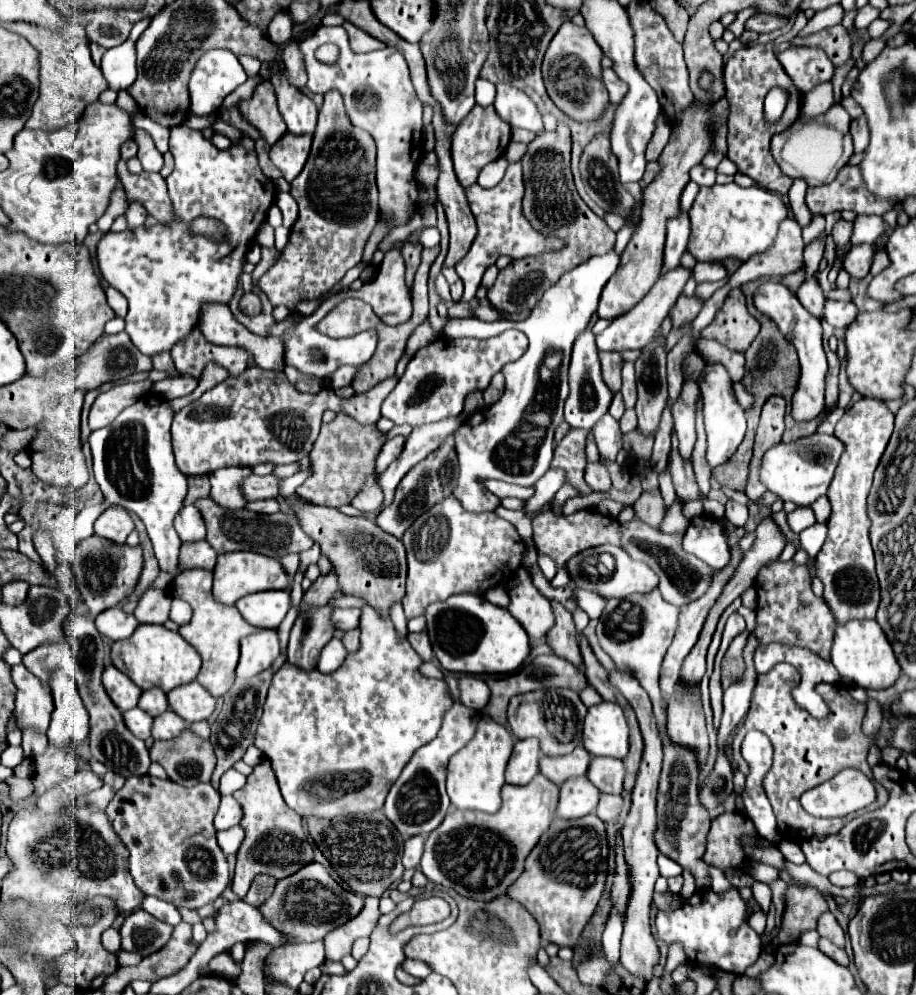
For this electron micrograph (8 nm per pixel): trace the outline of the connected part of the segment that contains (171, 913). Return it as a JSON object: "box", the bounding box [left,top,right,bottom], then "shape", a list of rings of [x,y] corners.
{"box":[141,896,181,926],"shape":[[[145,896],[145,898],[143,898],[143,902],[141,902],[141,908],[143,908],[145,912],[153,914],[155,918],[159,918],[159,920],[163,920],[163,922],[171,924],[171,926],[175,926],[175,924],[179,924],[179,922],[181,922],[181,916],[179,916],[177,908],[175,908],[173,904],[169,904],[169,902],[161,900],[161,898]]]}

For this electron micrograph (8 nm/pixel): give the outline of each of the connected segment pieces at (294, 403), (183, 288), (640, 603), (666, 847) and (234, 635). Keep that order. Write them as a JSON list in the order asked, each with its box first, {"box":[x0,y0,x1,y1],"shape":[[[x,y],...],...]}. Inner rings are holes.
[{"box":[171,366,397,476],"shape":[[[257,366],[247,368],[239,380],[233,376],[225,378],[219,382],[215,388],[207,390],[199,400],[191,402],[185,406],[181,412],[173,416],[173,426],[171,426],[171,436],[173,436],[173,454],[175,462],[181,472],[187,476],[209,476],[217,468],[227,468],[227,466],[257,466],[263,462],[273,462],[273,464],[291,464],[295,460],[305,458],[311,452],[313,442],[317,440],[319,426],[321,426],[321,416],[323,412],[335,410],[335,412],[347,412],[353,416],[357,422],[373,426],[381,418],[381,402],[387,398],[387,394],[395,388],[397,378],[387,378],[375,388],[371,388],[365,394],[355,394],[351,398],[339,398],[331,388],[323,388],[319,394],[305,394],[295,390],[283,372],[265,372]]]},{"box":[97,126,275,358],"shape":[[[175,126],[171,128],[169,150],[175,158],[175,170],[167,176],[175,220],[119,234],[107,232],[97,244],[102,278],[129,300],[125,332],[149,358],[169,352],[183,340],[197,326],[203,304],[229,304],[239,286],[247,252],[275,200],[275,184],[261,172],[253,140],[247,136],[241,144],[221,152],[199,130]],[[201,216],[221,222],[225,236],[215,240],[193,234],[191,222]]]},{"box":[597,588,679,740],"shape":[[[655,588],[653,592],[647,592],[645,596],[633,594],[627,598],[609,598],[607,608],[603,610],[597,624],[597,636],[599,636],[601,648],[613,658],[617,668],[633,670],[633,674],[649,694],[661,740],[665,740],[667,700],[659,690],[659,670],[661,670],[663,656],[677,632],[677,624],[679,624],[679,608],[663,600],[659,588]]]},{"box":[655,740,711,888],"shape":[[[669,740],[663,752],[665,752],[665,758],[663,758],[663,772],[661,772],[659,794],[657,794],[659,824],[655,832],[655,844],[661,854],[669,856],[677,864],[691,870],[691,874],[695,876],[697,888],[709,888],[707,864],[701,860],[701,856],[705,854],[705,840],[711,828],[711,820],[705,808],[701,808],[699,796],[697,796],[697,776],[699,776],[697,760],[693,752],[673,746]]]},{"box":[171,570,257,698],"shape":[[[185,570],[181,572],[171,586],[171,592],[175,598],[181,598],[193,606],[193,618],[189,624],[179,628],[179,634],[201,654],[203,666],[197,676],[197,682],[201,682],[215,698],[223,696],[235,680],[235,666],[239,660],[239,640],[247,634],[253,634],[257,628],[251,626],[235,606],[223,606],[217,602],[211,594],[211,570]]]}]

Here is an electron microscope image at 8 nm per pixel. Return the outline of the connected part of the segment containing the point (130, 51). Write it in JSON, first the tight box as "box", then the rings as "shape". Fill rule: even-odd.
{"box":[101,20,149,90],"shape":[[[141,20],[139,24],[135,24],[129,40],[125,40],[125,44],[109,48],[103,58],[101,58],[101,70],[109,82],[109,88],[113,90],[125,90],[129,88],[135,78],[137,78],[137,52],[135,52],[135,42],[141,36],[141,32],[149,26],[147,20]]]}

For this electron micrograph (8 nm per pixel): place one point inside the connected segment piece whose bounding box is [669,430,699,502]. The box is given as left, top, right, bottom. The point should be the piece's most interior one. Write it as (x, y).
(681, 470)

